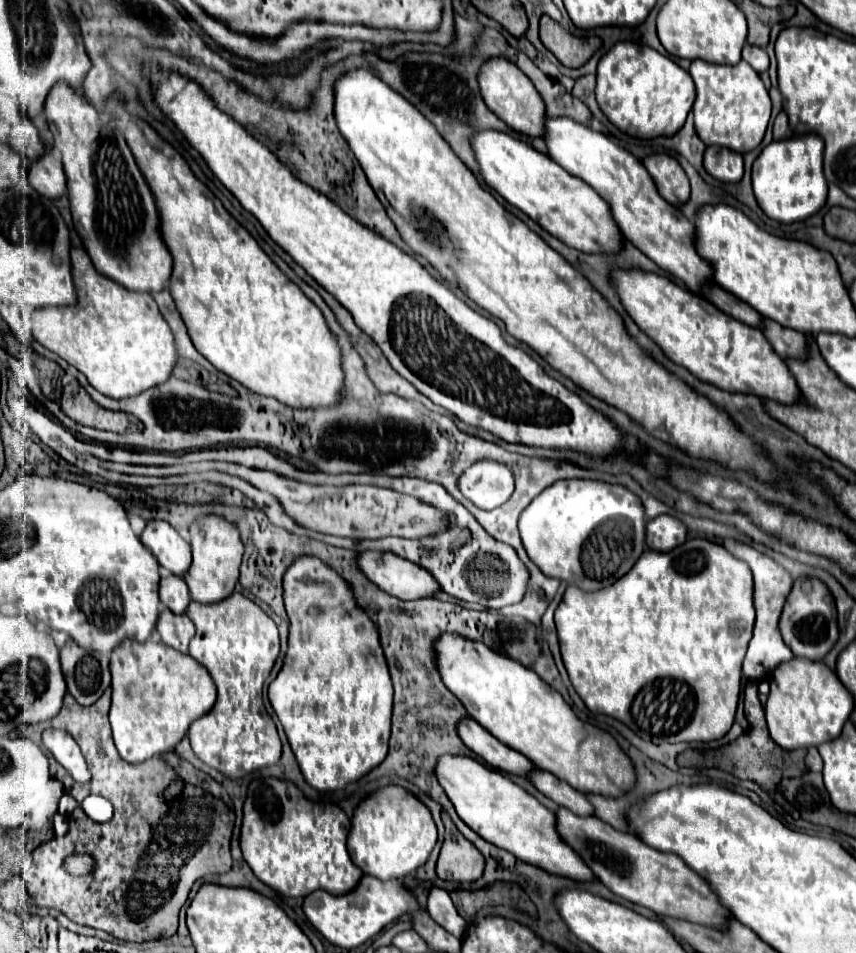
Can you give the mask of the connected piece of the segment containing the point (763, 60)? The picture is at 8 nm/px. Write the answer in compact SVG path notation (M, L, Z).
M745 44L745 48L743 48L743 60L745 60L755 72L759 72L759 74L769 68L769 56L767 56L759 46Z

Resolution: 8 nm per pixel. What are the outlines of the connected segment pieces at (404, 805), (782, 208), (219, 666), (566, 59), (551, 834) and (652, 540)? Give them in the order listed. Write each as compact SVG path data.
M387 786L357 806L349 838L353 864L363 874L379 880L403 880L427 862L437 844L437 826L423 802L399 786Z
M815 134L775 140L763 148L753 164L753 190L761 210L777 222L791 224L813 216L827 200L823 176L823 140Z
M233 592L233 598L225 598L221 606L197 606L197 602L191 602L187 616L197 628L189 644L189 654L207 668L217 686L213 710L189 728L193 752L201 762L231 780L277 764L281 758L281 742L261 696L263 684L279 656L275 622L239 592Z
M541 16L541 42L557 56L565 68L581 68L599 46L599 40L589 38L589 42L585 42L567 32L549 16Z
M443 754L437 758L435 776L455 806L459 818L487 842L495 844L497 848L505 848L513 856L551 874L573 880L595 880L581 858L577 858L577 854L573 854L573 850L569 850L569 846L557 838L557 830L553 830L553 812L499 770L487 768L469 756Z
M657 516L647 522L647 546L651 550L669 552L687 538L687 528L673 516Z

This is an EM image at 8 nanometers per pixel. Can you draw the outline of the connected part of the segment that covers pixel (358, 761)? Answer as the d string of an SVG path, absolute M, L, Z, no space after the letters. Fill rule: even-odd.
M297 558L285 572L283 586L289 614L289 650L281 672L269 686L269 702L283 724L305 782L319 792L343 790L379 766L387 756L393 702L387 662L381 654L377 628L365 612L355 606L345 580L341 580L335 570L329 570L329 566L323 566L319 558Z

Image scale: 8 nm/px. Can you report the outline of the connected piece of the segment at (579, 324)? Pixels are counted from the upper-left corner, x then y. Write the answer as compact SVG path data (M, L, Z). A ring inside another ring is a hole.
M357 68L343 72L333 82L333 116L341 136L347 140L359 160L369 184L385 206L389 218L397 226L401 238L427 258L443 278L461 288L479 308L503 320L507 332L531 346L563 376L593 396L625 410L649 434L663 442L675 444L697 458L715 458L731 468L743 468L761 480L775 480L775 472L767 464L761 450L747 438L731 418L713 406L707 398L693 392L677 376L669 374L647 352L643 352L625 332L621 316L581 278L565 258L553 252L537 234L533 234L517 216L507 212L491 192L481 188L477 178L453 154L449 144L437 134L435 126L411 106L401 94L369 70Z

